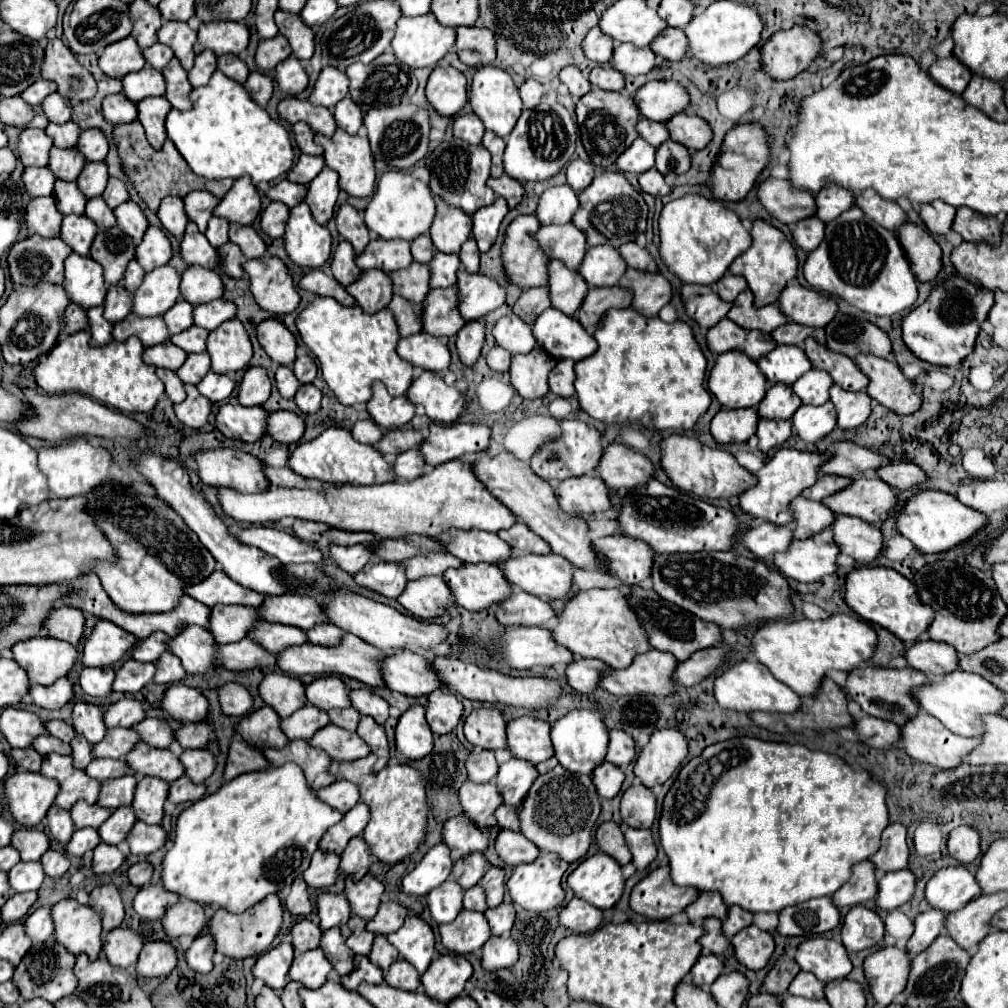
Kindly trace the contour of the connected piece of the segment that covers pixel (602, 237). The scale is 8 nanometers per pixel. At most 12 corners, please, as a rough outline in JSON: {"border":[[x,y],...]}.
{"border":[[607,169],[579,193],[571,221],[589,245],[645,231],[647,203]]}

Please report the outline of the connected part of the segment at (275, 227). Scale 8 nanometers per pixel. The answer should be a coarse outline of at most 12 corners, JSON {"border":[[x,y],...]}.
{"border":[[273,201],[261,215],[269,237],[283,237],[289,207]]}

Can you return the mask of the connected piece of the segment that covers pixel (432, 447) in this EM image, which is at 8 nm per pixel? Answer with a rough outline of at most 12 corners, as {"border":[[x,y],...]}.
{"border":[[431,423],[419,451],[435,467],[489,447],[489,427]]}

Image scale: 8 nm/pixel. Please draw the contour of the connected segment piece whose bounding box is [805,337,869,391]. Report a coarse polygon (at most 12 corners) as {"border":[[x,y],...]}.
{"border":[[813,337],[805,353],[847,391],[867,389],[867,375],[851,357],[827,349]]}

